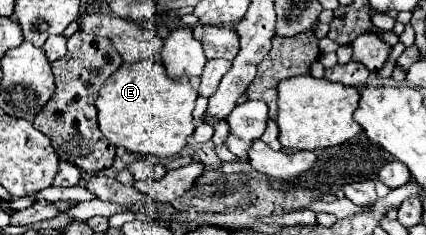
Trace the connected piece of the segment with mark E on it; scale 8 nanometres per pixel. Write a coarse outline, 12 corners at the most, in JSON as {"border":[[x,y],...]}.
{"border":[[161,61],[123,63],[95,99],[99,131],[173,157],[197,91]]}

